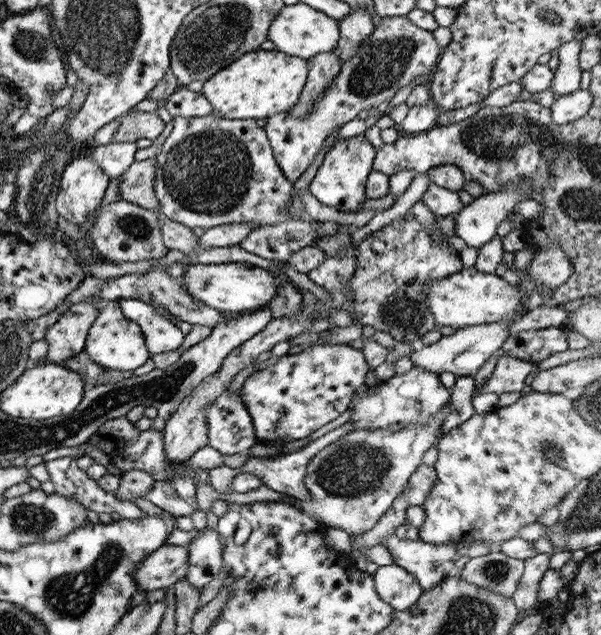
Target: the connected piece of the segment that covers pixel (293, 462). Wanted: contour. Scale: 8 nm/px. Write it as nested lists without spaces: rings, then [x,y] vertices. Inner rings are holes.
[[[345,422],[341,424],[339,427],[321,435],[316,438],[314,441],[305,445],[299,451],[292,451],[291,453],[287,453],[287,455],[283,455],[281,457],[275,457],[268,459],[263,459],[267,456],[252,456],[243,463],[241,467],[238,468],[237,472],[245,473],[249,472],[249,474],[253,474],[255,478],[259,478],[259,484],[261,486],[265,486],[267,488],[271,488],[271,490],[275,490],[275,492],[281,492],[286,494],[287,496],[292,497],[293,499],[298,500],[309,500],[310,494],[309,491],[304,487],[304,475],[306,469],[306,462],[316,453],[319,452],[324,446],[327,444],[331,444],[331,441],[336,442],[339,441],[339,438],[343,435],[346,435],[349,431],[355,429],[355,424],[351,424],[351,422]]]

